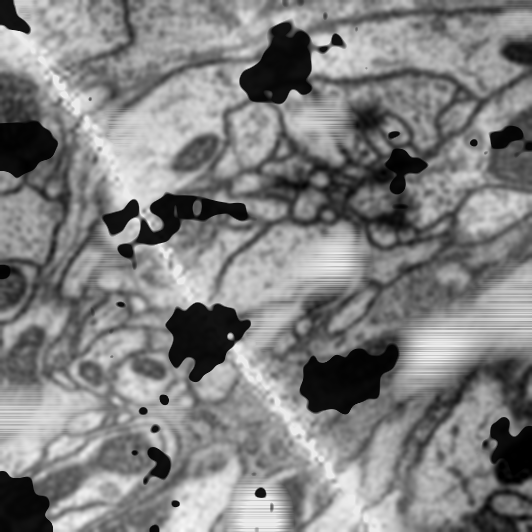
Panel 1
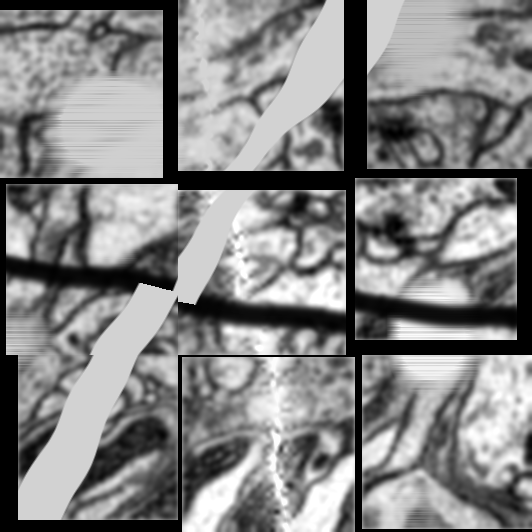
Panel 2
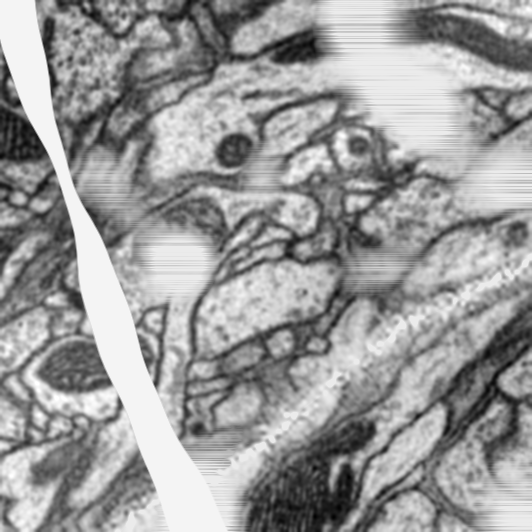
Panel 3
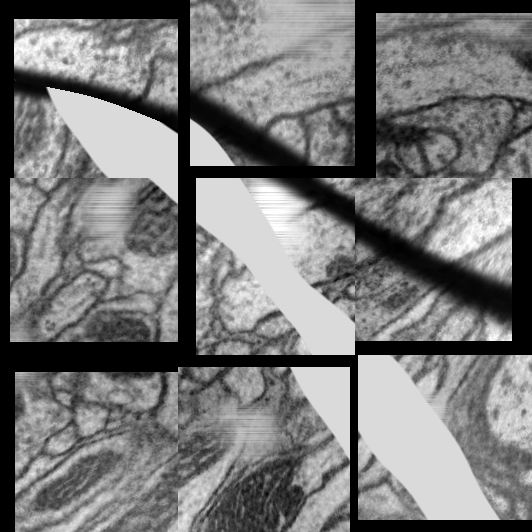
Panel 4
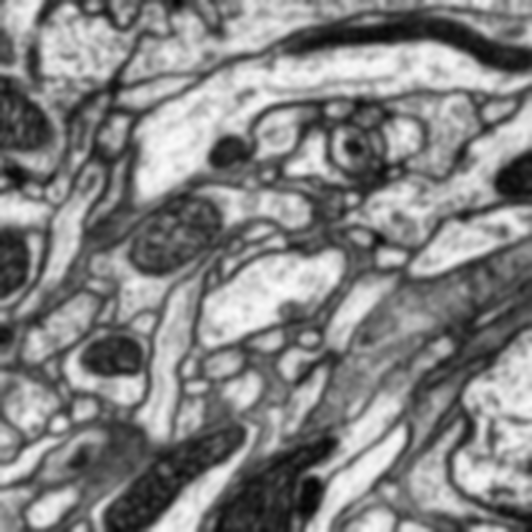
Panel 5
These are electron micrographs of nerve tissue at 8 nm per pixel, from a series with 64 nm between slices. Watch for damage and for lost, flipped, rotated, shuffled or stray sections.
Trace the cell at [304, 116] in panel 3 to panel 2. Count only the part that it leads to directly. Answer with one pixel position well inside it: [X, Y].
[240, 129]

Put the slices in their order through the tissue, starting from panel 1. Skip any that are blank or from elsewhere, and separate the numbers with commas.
1, 2, 4, 5, 3

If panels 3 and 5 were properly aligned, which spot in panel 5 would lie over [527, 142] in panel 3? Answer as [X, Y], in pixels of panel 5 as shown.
[514, 142]

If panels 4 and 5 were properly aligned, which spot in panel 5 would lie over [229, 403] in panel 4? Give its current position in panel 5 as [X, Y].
[235, 405]

